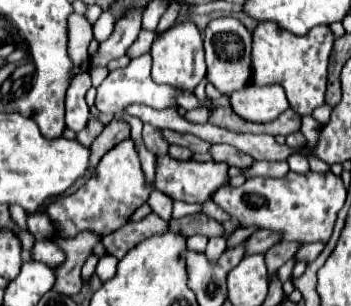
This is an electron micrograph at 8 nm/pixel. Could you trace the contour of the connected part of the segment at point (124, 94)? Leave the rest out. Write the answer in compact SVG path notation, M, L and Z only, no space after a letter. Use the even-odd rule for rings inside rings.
M141 55L137 59L131 59L131 63L123 69L115 69L111 71L103 85L97 87L97 99L95 99L95 107L105 113L105 115L119 115L125 111L125 107L133 105L133 103L141 103L141 105L149 105L153 109L185 109L185 111L191 111L191 109L197 109L197 107L207 107L211 109L211 101L205 99L205 101L199 101L195 97L195 93L189 93L189 91L177 91L177 87L167 87L167 85L157 85L153 79L151 79L151 55Z

